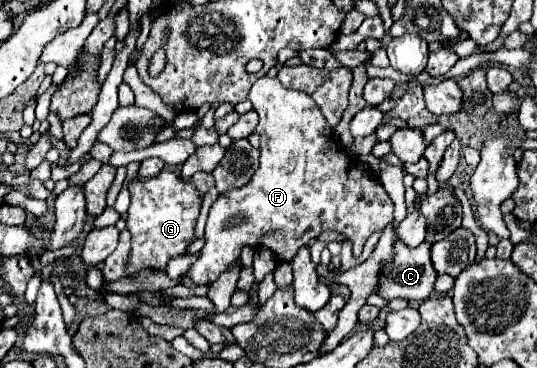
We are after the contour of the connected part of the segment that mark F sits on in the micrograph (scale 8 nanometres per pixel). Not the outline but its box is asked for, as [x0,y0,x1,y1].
[189,77,393,283]

